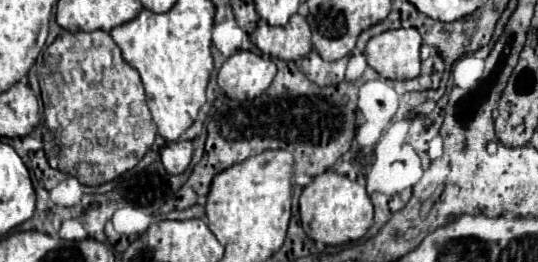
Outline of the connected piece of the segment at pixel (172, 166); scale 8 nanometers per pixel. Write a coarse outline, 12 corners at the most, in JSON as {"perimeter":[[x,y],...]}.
{"perimeter":[[172,142],[162,150],[170,174],[182,174],[192,160],[192,142]]}

